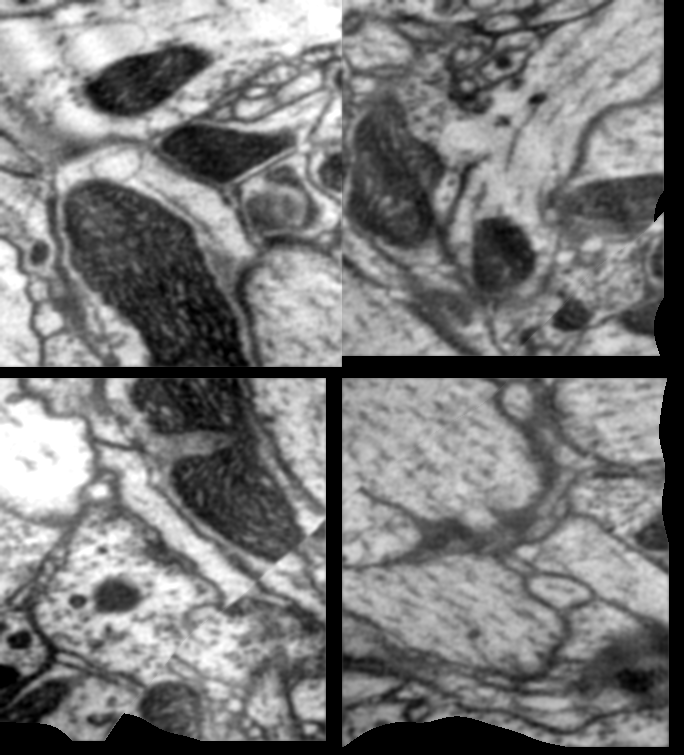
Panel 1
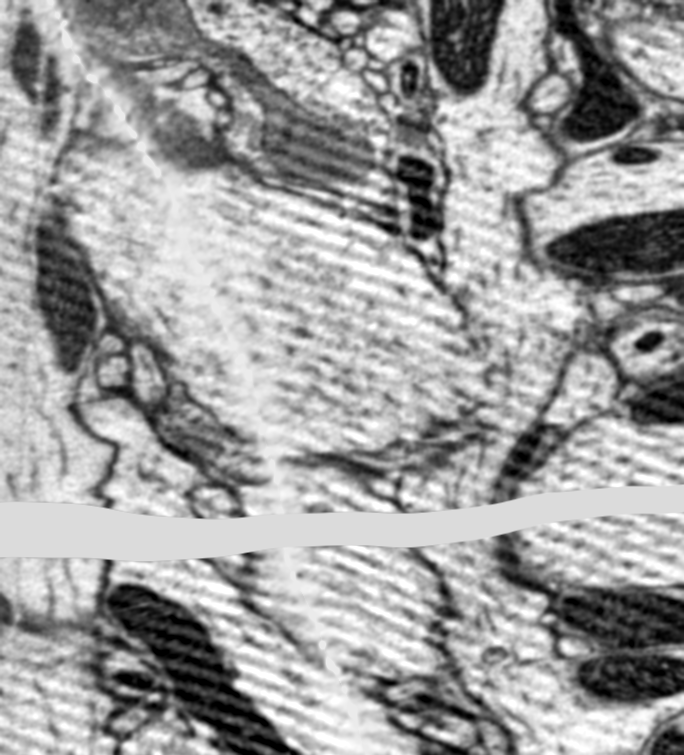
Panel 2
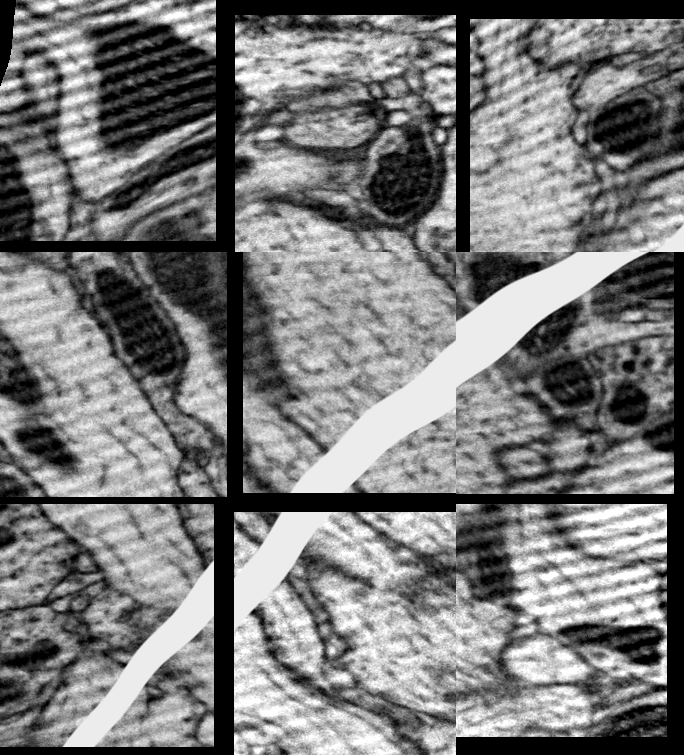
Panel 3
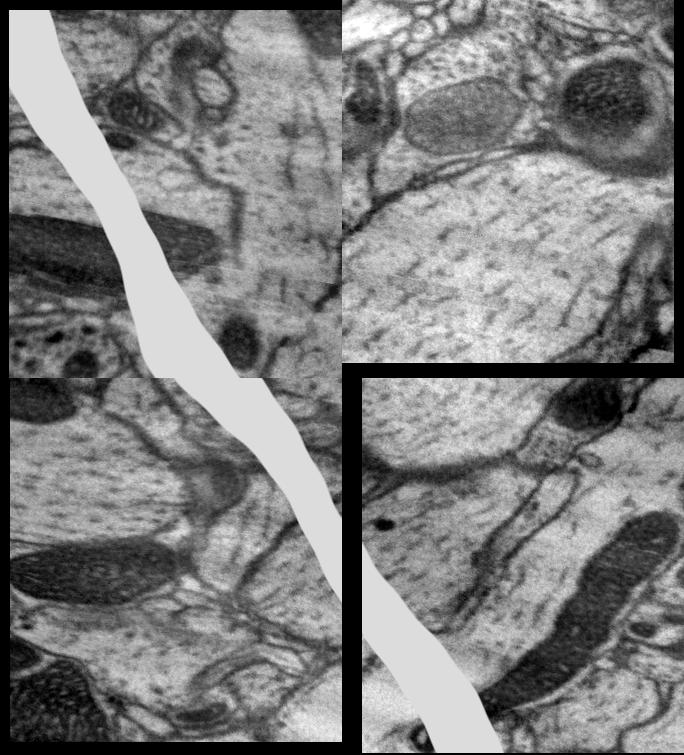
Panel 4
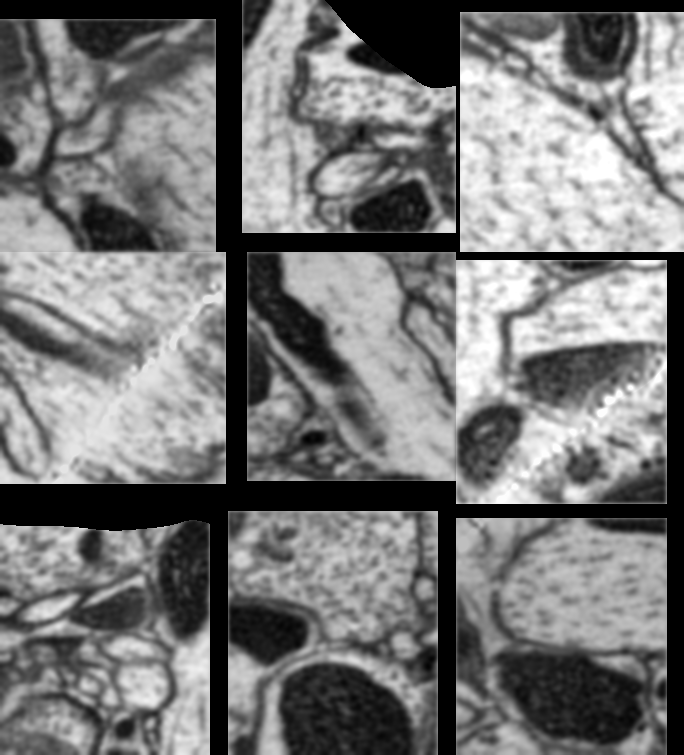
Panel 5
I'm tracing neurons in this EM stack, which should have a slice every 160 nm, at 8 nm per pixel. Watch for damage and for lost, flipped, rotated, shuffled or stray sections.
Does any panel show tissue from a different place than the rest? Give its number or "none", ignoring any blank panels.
none

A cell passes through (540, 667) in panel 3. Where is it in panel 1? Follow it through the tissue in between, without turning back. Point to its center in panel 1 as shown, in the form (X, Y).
(561, 593)

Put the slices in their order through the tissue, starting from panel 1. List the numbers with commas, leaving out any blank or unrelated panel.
1, 3, 5, 4, 2

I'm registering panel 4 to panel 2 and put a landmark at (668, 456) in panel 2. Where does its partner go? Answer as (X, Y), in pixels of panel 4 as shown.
(32, 450)

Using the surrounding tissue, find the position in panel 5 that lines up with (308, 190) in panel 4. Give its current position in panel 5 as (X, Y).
(668, 61)

